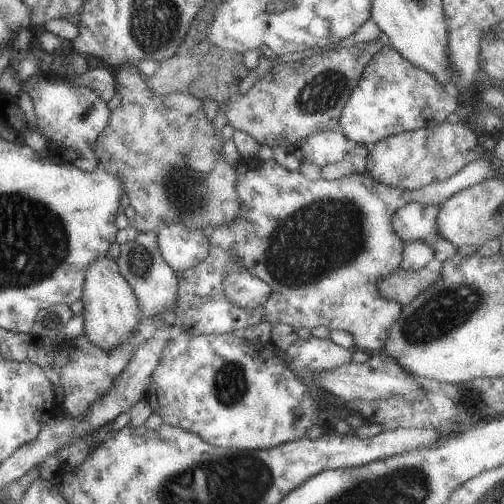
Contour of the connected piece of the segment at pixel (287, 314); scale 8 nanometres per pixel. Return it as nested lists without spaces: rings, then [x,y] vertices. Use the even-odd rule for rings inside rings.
[[[258,156],[240,158],[235,169],[239,215],[210,231],[208,256],[177,277],[176,333],[188,331],[196,336],[234,333],[262,321],[273,326],[289,324],[295,330],[324,326],[330,331],[350,332],[354,348],[371,354],[382,352],[384,340],[403,309],[399,302],[382,298],[377,293],[377,282],[400,268],[405,245],[393,229],[393,214],[412,201],[420,201],[424,206],[440,206],[459,190],[497,174],[495,162],[489,156],[478,157],[446,180],[405,191],[378,182],[368,171],[331,181],[322,178],[311,181],[299,170],[288,170],[274,159],[263,161]],[[231,257],[237,257],[250,274],[270,285],[271,291],[264,304],[251,309],[240,308],[225,297],[222,281]]]

